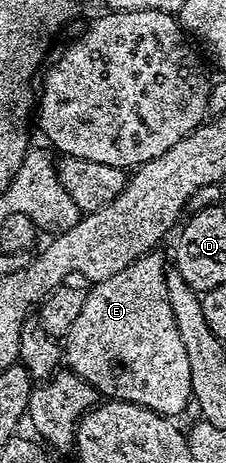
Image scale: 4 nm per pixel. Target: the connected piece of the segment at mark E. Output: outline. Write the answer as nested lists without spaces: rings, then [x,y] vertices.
[[[160,252],[143,254],[138,260],[134,260],[126,268],[122,268],[122,272],[110,276],[110,280],[95,283],[85,293],[82,312],[78,312],[78,317],[74,320],[74,328],[70,328],[67,338],[63,339],[62,354],[66,359],[67,369],[77,374],[82,380],[86,380],[86,384],[93,386],[97,395],[103,396],[105,399],[144,406],[148,410],[153,410],[155,414],[165,416],[177,416],[176,414],[182,413],[187,406],[190,406],[193,401],[190,356],[182,344],[182,336],[178,336],[178,324],[174,320],[174,312],[170,312],[170,300],[166,292],[166,265],[164,266],[164,258],[160,255]]]

